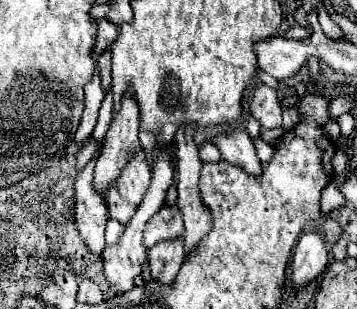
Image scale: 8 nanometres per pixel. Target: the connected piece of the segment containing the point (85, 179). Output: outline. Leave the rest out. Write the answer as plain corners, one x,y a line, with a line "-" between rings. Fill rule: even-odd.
99,154
89,160
75,182
75,224
79,228
79,234
85,238
89,250
101,254
105,248
105,224
109,216
103,196
97,194
93,188
93,168
97,156

